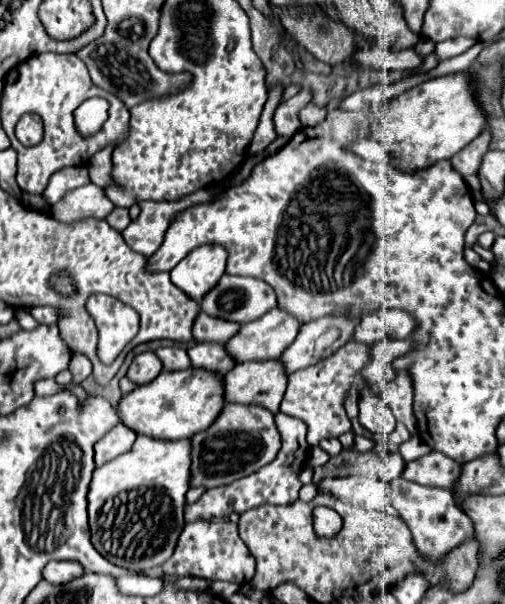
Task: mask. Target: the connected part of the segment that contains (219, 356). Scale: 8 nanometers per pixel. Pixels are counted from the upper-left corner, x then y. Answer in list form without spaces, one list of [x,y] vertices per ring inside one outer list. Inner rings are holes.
[[[201,342],[189,348],[187,354],[195,368],[211,368],[217,374],[227,374],[235,366],[235,360],[227,356],[227,350],[221,344]]]

